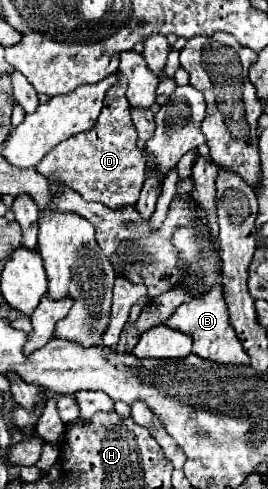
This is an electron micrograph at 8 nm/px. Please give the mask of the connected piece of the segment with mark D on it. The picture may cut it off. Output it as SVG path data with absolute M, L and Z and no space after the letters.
M120 75L120 81L114 87L110 87L106 93L104 109L96 125L86 133L78 133L66 139L36 165L36 169L44 177L60 179L64 185L78 191L84 201L100 201L114 209L124 205L134 205L138 201L142 183L146 179L144 177L146 161L136 147L138 137L124 91L126 91L126 79L122 79Z

